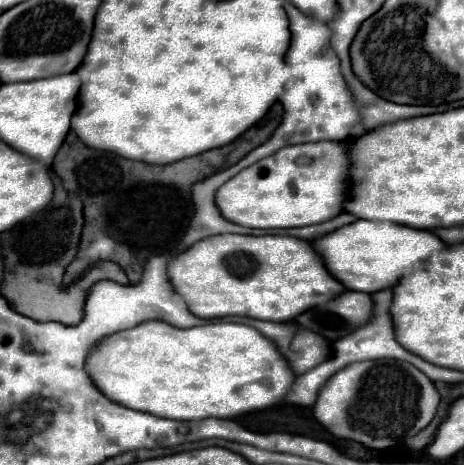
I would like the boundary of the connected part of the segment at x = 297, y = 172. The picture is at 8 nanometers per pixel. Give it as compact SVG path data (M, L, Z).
M318 141L318 143L290 145L266 159L260 159L256 165L250 165L248 169L242 169L238 175L228 179L216 191L216 207L220 215L224 215L228 221L250 229L286 229L322 223L342 213L342 203L346 201L348 193L348 169L350 161L346 143Z

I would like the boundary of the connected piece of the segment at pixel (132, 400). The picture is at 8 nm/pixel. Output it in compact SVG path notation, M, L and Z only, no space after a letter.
M144 321L134 329L126 329L104 337L86 357L86 373L92 383L106 393L110 401L124 407L154 407L150 415L178 421L200 417L190 415L244 415L274 407L288 393L288 385L296 379L286 359L280 357L276 345L260 335L254 327L238 323L206 323L200 327L178 329L164 321Z

